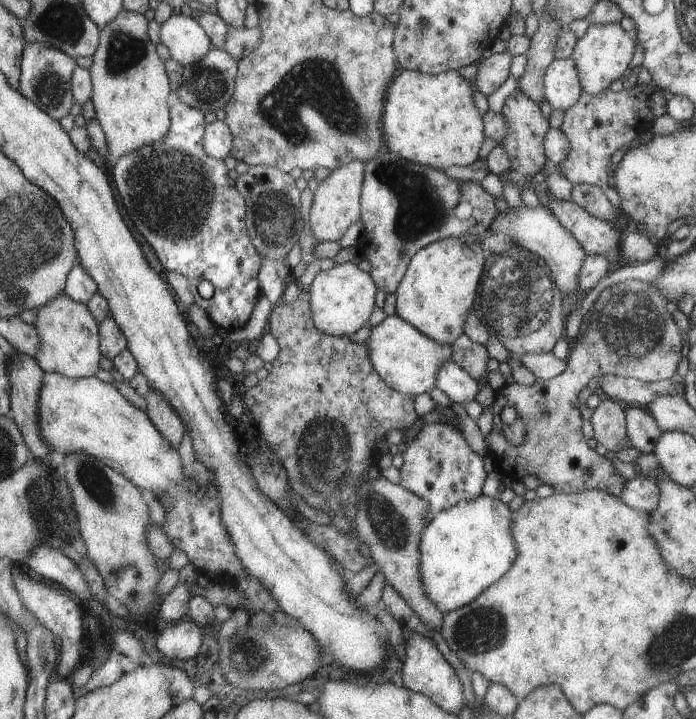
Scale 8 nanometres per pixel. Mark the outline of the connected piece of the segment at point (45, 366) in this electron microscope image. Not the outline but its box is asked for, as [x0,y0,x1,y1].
[33,294,104,377]

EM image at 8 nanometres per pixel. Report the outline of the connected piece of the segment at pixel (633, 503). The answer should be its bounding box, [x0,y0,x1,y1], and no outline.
[617,477,659,514]

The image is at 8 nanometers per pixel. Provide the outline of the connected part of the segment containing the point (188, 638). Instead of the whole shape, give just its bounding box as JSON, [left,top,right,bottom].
[155,617,201,661]

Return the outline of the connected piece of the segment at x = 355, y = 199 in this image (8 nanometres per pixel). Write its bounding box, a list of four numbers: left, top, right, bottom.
[305,160,364,242]

